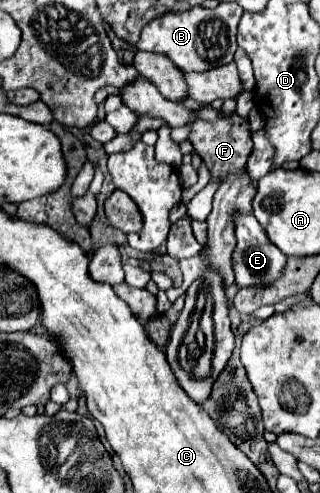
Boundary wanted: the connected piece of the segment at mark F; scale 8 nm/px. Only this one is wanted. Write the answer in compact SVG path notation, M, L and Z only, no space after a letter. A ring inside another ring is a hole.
M203 105L201 109L193 111L193 119L187 123L187 127L191 129L189 143L207 165L211 181L223 183L229 175L241 175L245 171L245 163L253 151L251 127L245 117L241 117L237 111L227 115L223 111L215 111L211 105Z

